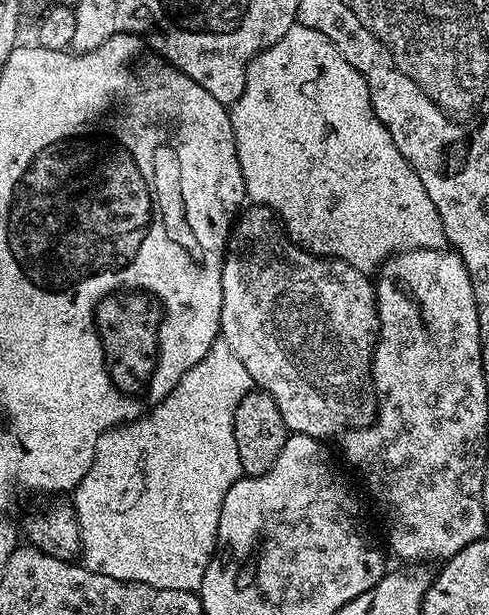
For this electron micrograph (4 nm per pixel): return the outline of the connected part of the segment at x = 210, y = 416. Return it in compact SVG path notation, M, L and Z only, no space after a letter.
M220 339L213 344L211 351L207 351L207 355L203 355L203 359L199 359L195 364L190 365L189 370L180 374L176 380L177 386L150 413L148 410L137 420L126 421L125 424L111 428L101 436L95 447L95 459L91 463L87 475L83 475L83 479L71 494L71 504L77 516L81 549L83 556L85 555L83 564L86 569L95 571L99 575L107 575L111 579L134 581L160 589L174 589L175 591L192 593L200 590L205 568L211 563L213 553L217 549L219 511L223 507L223 499L229 488L243 475L238 448L235 445L233 424L235 423L236 408L239 407L240 401L254 388L254 384L251 375L247 375L247 367L243 367L243 363L239 363L239 359L235 359L235 351L231 351L231 347L227 347L227 343Z

